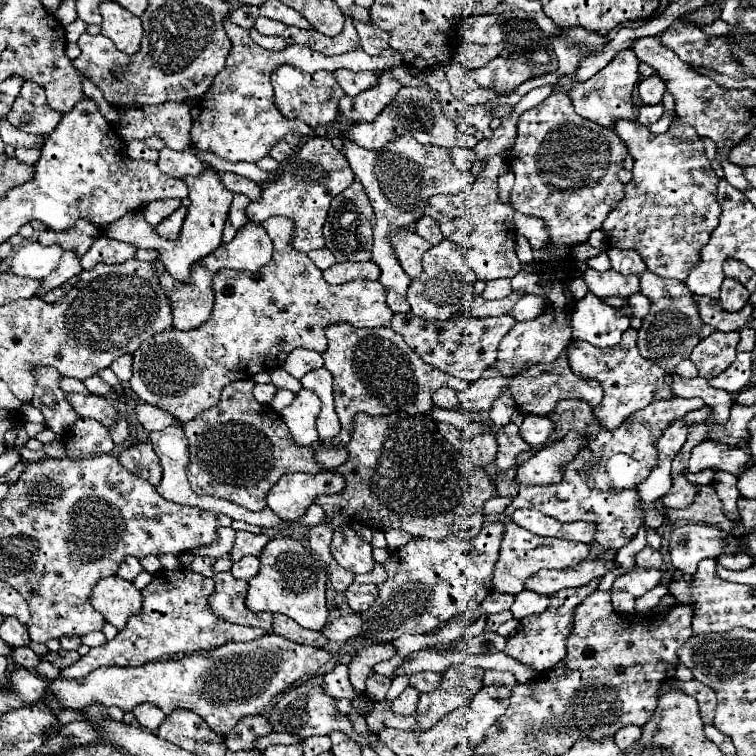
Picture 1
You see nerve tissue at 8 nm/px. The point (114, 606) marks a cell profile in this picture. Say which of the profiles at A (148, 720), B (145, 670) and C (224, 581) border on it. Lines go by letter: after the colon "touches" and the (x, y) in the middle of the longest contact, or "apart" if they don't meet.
A: apart
B: apart
C: apart

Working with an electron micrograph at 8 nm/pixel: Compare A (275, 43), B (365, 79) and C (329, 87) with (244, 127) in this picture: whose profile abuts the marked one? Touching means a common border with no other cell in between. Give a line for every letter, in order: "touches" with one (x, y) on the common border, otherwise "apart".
A: touches (262, 46)
B: touches (355, 71)
C: touches (273, 90)

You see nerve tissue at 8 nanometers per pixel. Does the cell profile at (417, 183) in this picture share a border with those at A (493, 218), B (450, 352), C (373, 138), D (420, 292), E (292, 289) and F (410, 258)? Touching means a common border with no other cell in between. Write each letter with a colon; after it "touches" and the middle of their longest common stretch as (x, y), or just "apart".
A: touches (447, 193)
B: touches (401, 312)
C: touches (365, 146)
D: touches (406, 297)
E: touches (385, 296)
F: touches (394, 250)

